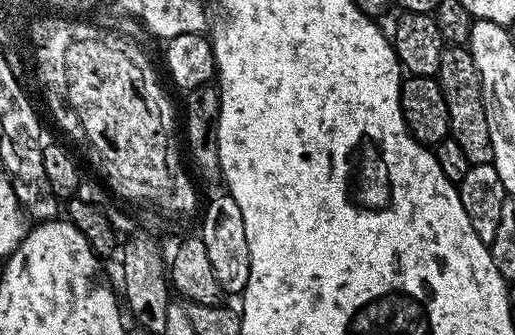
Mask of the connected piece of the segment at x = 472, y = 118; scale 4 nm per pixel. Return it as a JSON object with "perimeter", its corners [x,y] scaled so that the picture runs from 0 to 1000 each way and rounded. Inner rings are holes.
{"perimeter":[[[895,131],[862,140],[849,236],[856,281],[864,281],[864,316],[872,316],[874,415],[903,448],[903,472],[911,472],[915,490],[955,487],[957,424],[950,412],[950,352],[942,352],[938,260],[913,140]]]}

